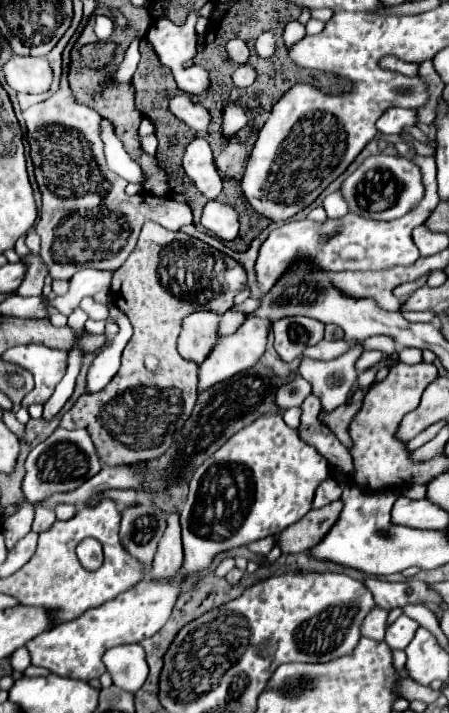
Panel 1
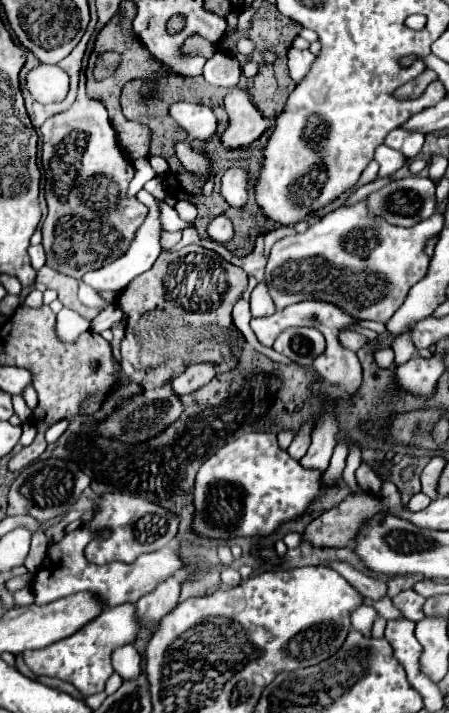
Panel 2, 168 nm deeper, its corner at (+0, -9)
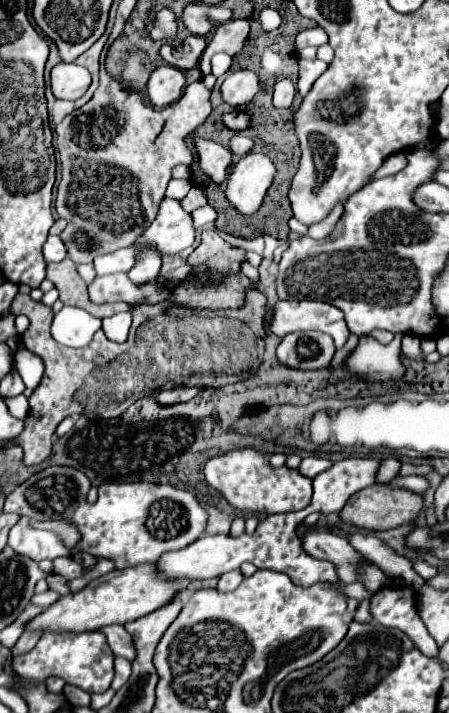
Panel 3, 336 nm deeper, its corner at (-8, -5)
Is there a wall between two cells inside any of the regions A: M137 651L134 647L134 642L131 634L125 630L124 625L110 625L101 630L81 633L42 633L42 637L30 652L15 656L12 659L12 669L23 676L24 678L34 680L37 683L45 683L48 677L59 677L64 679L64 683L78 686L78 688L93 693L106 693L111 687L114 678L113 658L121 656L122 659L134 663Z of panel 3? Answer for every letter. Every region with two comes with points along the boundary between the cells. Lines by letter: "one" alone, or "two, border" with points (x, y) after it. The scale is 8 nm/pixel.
A: two, border (101, 630), (105, 635), (106, 643), (113, 657)

